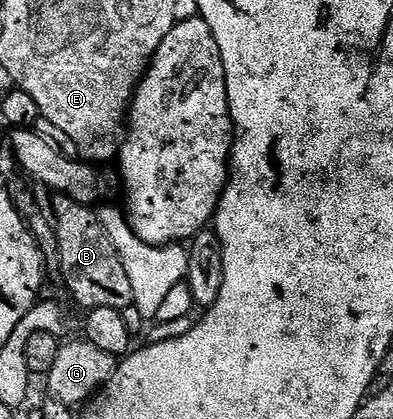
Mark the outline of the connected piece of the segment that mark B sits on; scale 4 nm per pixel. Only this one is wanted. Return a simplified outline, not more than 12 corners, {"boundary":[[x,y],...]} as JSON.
{"boundary":[[57,195],[58,272],[84,310],[134,289],[89,205]]}

